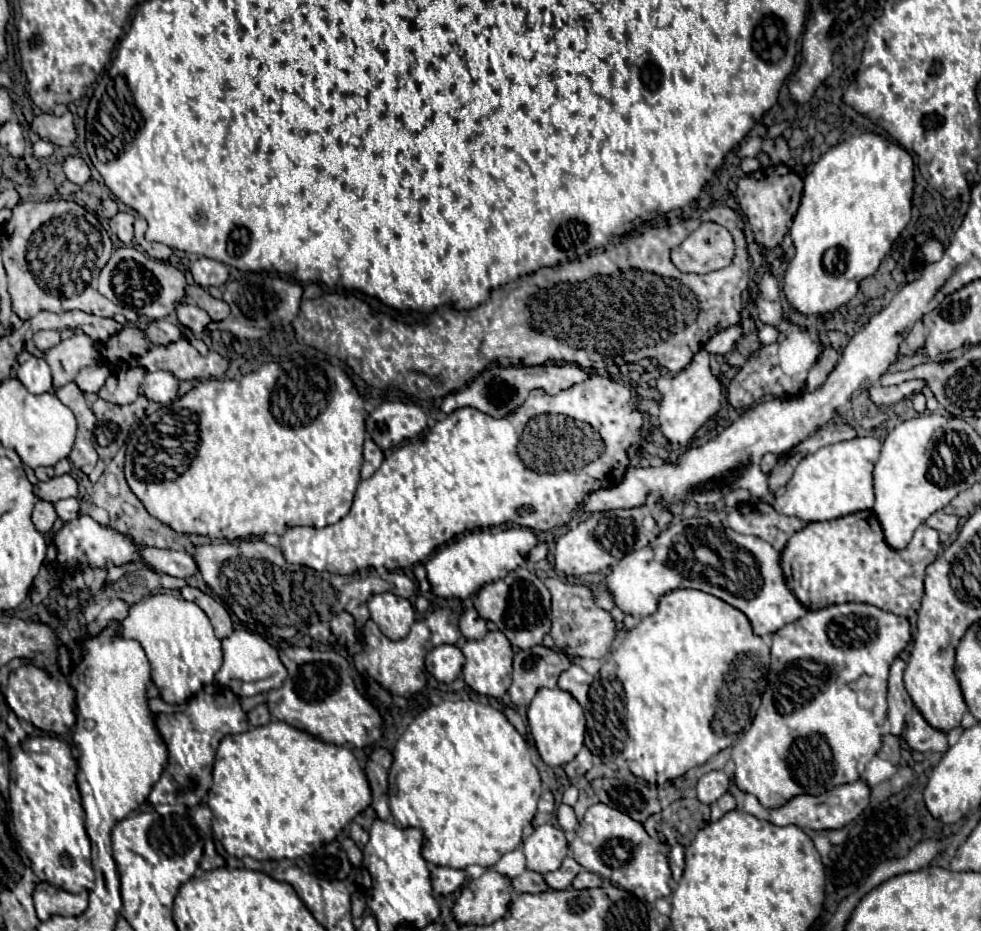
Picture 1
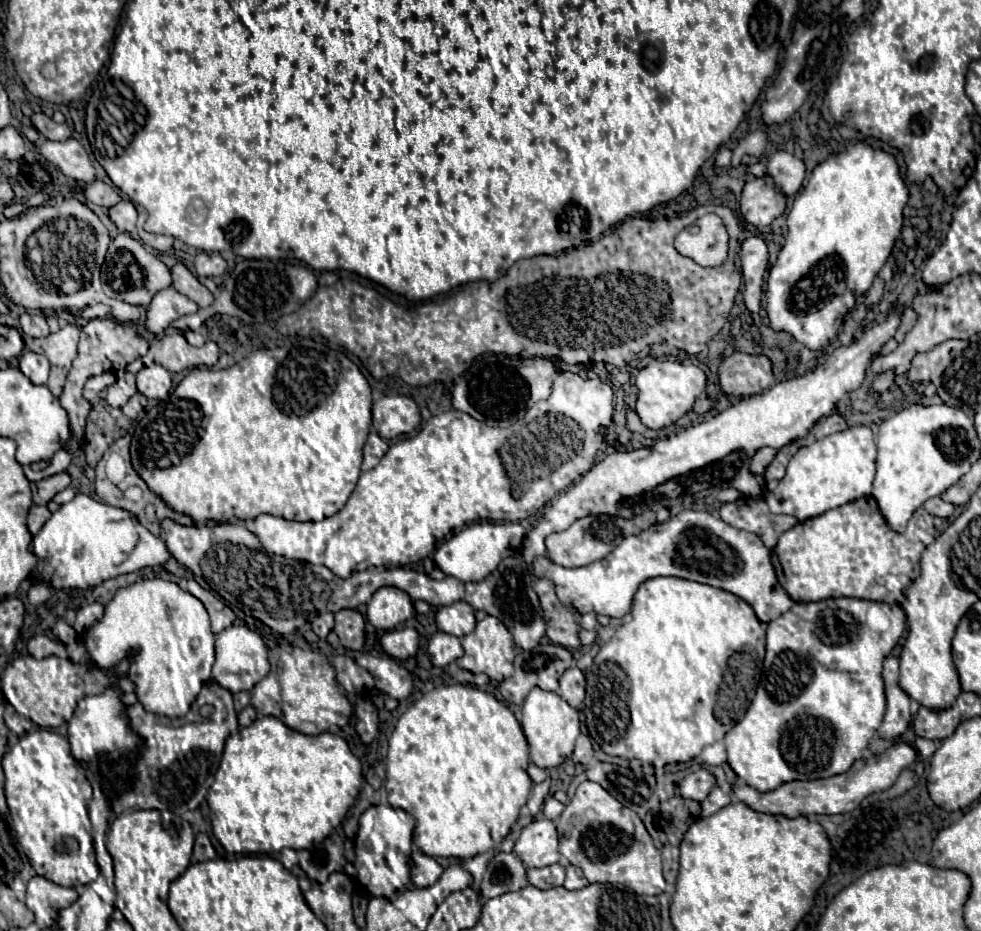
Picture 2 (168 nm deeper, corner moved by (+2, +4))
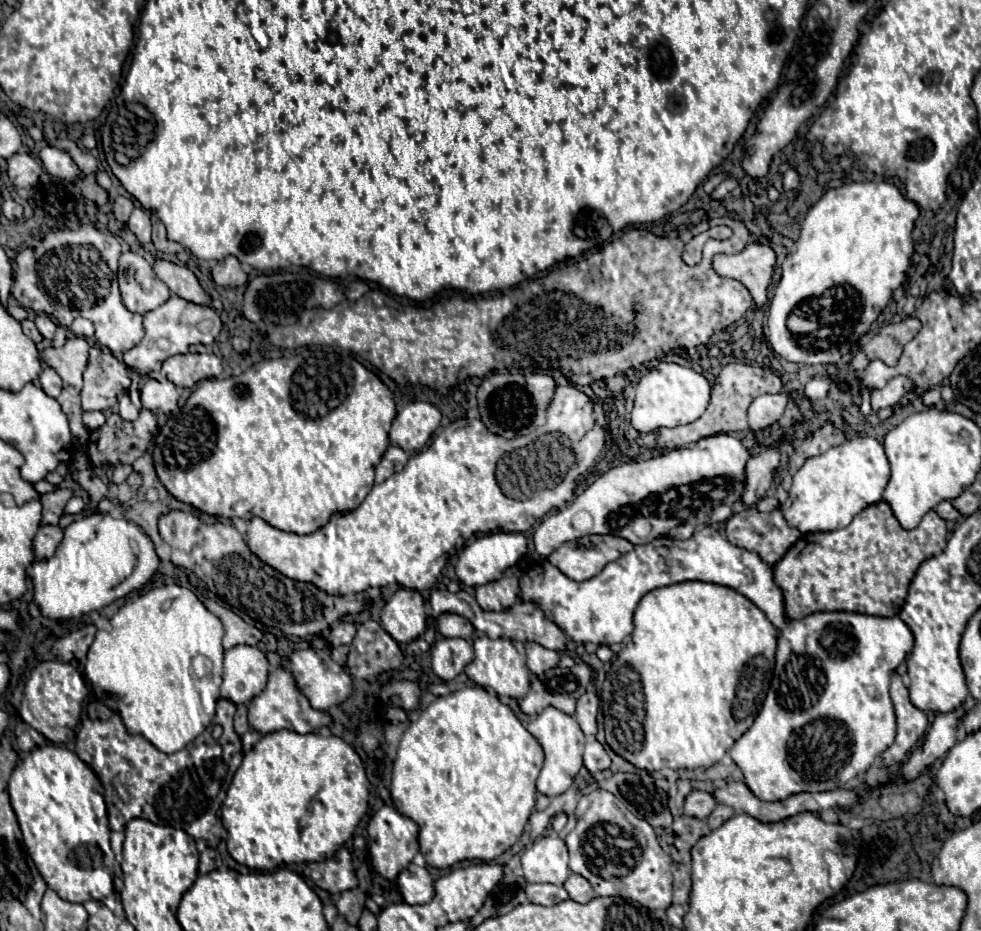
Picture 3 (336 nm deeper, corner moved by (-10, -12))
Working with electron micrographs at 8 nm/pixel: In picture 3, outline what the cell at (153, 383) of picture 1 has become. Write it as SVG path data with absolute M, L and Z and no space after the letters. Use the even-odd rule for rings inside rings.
M148 378L140 390L142 408L154 414L174 414L178 412L178 390L172 382L158 382Z

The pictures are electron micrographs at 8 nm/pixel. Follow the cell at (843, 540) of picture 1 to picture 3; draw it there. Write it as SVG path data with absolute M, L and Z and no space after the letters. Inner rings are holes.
M882 500L868 508L864 508L846 528L832 530L832 532L816 532L816 534L804 534L780 560L780 566L772 566L774 582L782 590L784 596L784 612L788 620L804 618L814 612L822 610L846 610L846 612L860 612L860 614L872 614L872 616L896 616L906 600L908 586L918 570L918 566L942 552L946 548L946 522L934 512L926 512L920 524L912 530L906 530L900 526L896 516L892 514L890 506Z

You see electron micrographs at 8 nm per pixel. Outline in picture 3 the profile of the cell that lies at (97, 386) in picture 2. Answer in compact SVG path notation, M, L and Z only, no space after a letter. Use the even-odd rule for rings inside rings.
M84 412L82 420L84 420L84 424L86 424L90 430L96 430L96 428L100 428L100 426L104 424L106 416L104 416L102 412Z

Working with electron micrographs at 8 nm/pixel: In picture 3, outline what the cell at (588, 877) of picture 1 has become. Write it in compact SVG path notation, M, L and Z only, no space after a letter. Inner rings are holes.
M570 874L568 876L568 880L564 882L564 888L566 888L566 892L568 892L568 896L572 898L572 900L576 900L576 902L590 902L594 896L596 896L596 892L594 892L594 888L590 886L590 882L586 880L586 878L582 878L580 874Z

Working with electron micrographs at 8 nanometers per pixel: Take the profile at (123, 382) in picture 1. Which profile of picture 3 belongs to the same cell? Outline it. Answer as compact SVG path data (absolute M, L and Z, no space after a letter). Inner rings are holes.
M124 392L118 400L118 414L124 418L124 420L136 420L140 412L140 400L136 398L130 398L128 392Z

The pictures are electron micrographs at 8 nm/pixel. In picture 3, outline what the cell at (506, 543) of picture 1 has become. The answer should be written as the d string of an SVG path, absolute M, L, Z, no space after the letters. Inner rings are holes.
M494 532L494 534L486 534L482 538L476 538L474 542L470 542L456 564L456 576L460 578L462 584L466 586L480 586L480 584L488 584L492 580L498 580L502 576L502 572L510 566L514 566L524 554L528 552L528 544L524 534L518 532Z

